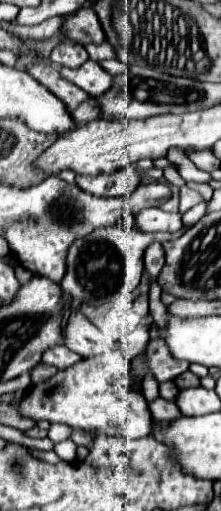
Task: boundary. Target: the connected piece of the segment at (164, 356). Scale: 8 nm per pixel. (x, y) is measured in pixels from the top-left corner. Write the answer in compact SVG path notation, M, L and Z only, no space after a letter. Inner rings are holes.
M158 338L158 340L150 340L146 352L130 362L130 374L134 378L136 390L140 390L146 374L152 374L158 382L166 382L166 380L176 380L178 374L188 370L188 366L190 362L172 358L168 346Z

